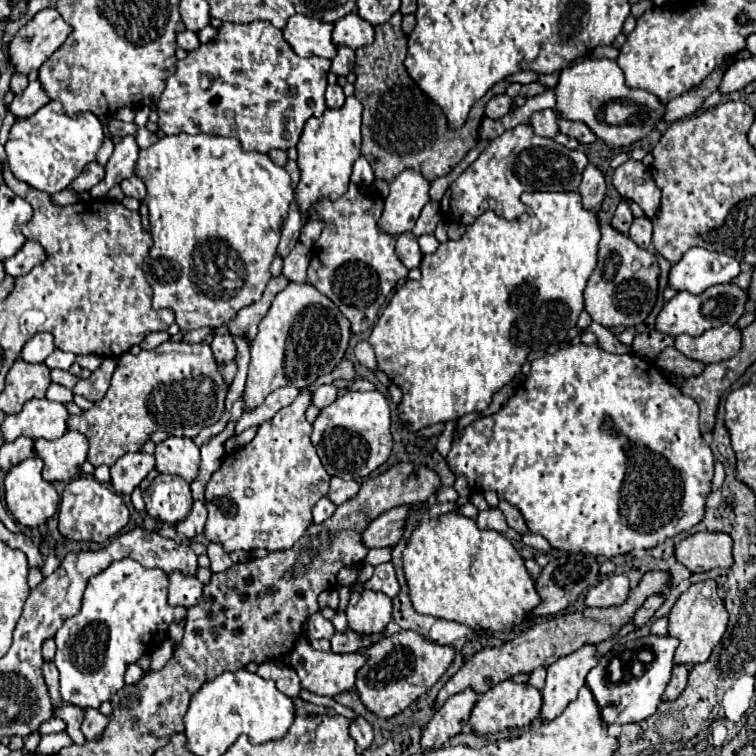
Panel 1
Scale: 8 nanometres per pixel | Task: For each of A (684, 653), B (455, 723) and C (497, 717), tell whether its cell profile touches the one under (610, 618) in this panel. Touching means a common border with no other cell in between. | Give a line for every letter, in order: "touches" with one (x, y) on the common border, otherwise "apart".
A: apart
B: touches (458, 693)
C: touches (495, 685)

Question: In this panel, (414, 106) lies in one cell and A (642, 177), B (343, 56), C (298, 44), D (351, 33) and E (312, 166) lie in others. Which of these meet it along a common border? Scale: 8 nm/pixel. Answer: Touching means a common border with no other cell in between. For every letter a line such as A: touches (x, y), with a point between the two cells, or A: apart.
A: apart
B: touches (354, 59)
C: apart
D: touches (368, 43)
E: touches (361, 122)

